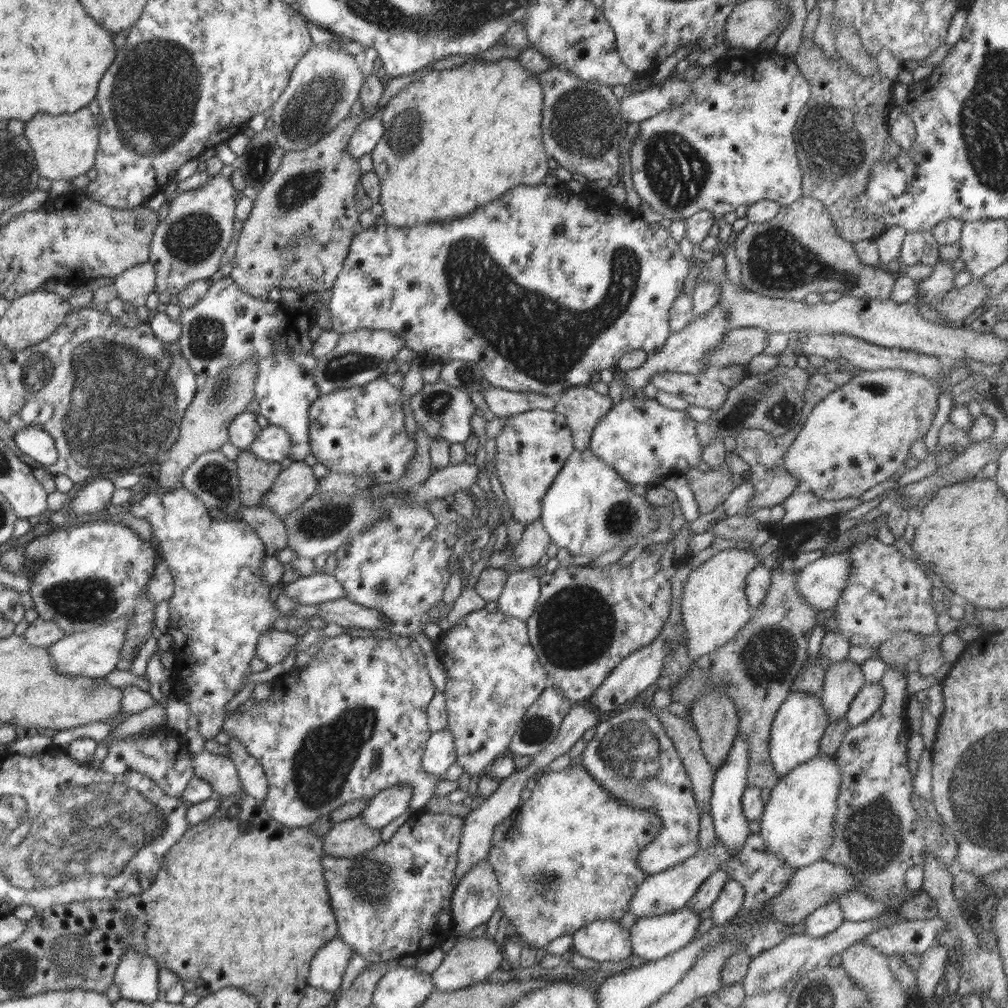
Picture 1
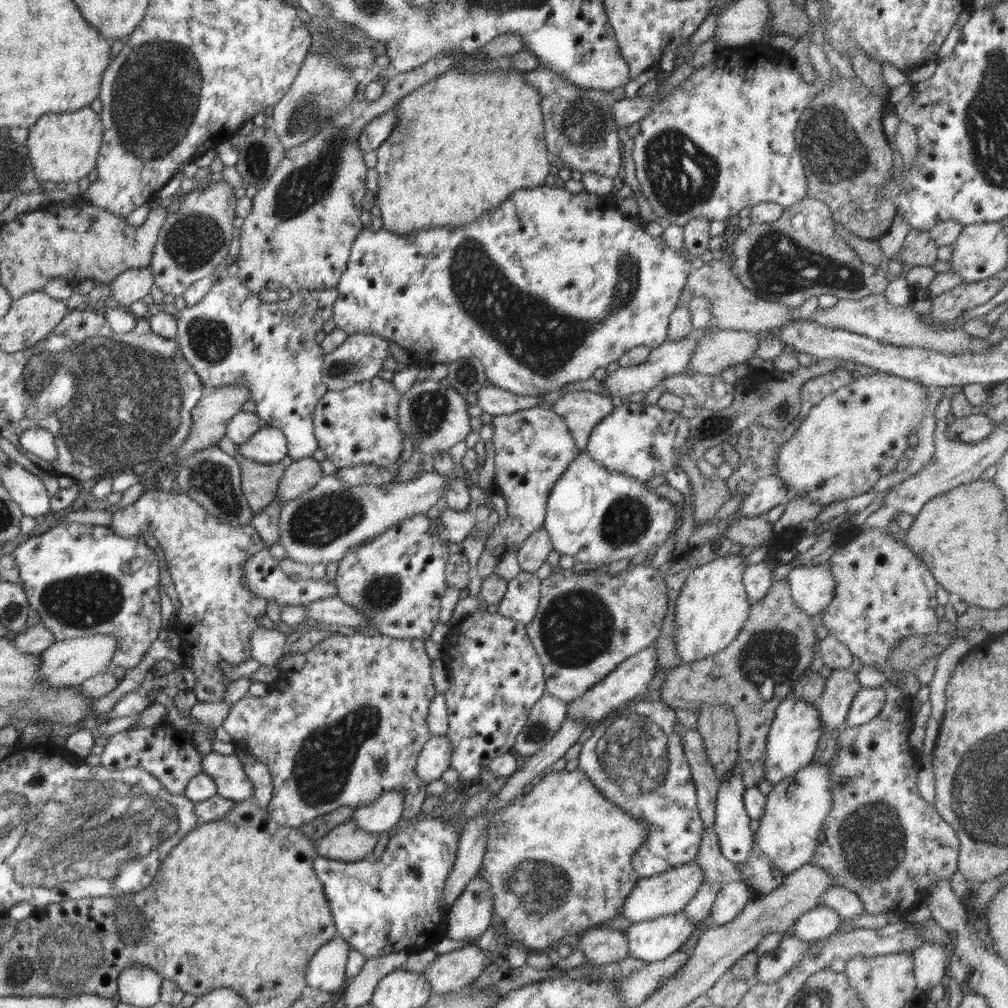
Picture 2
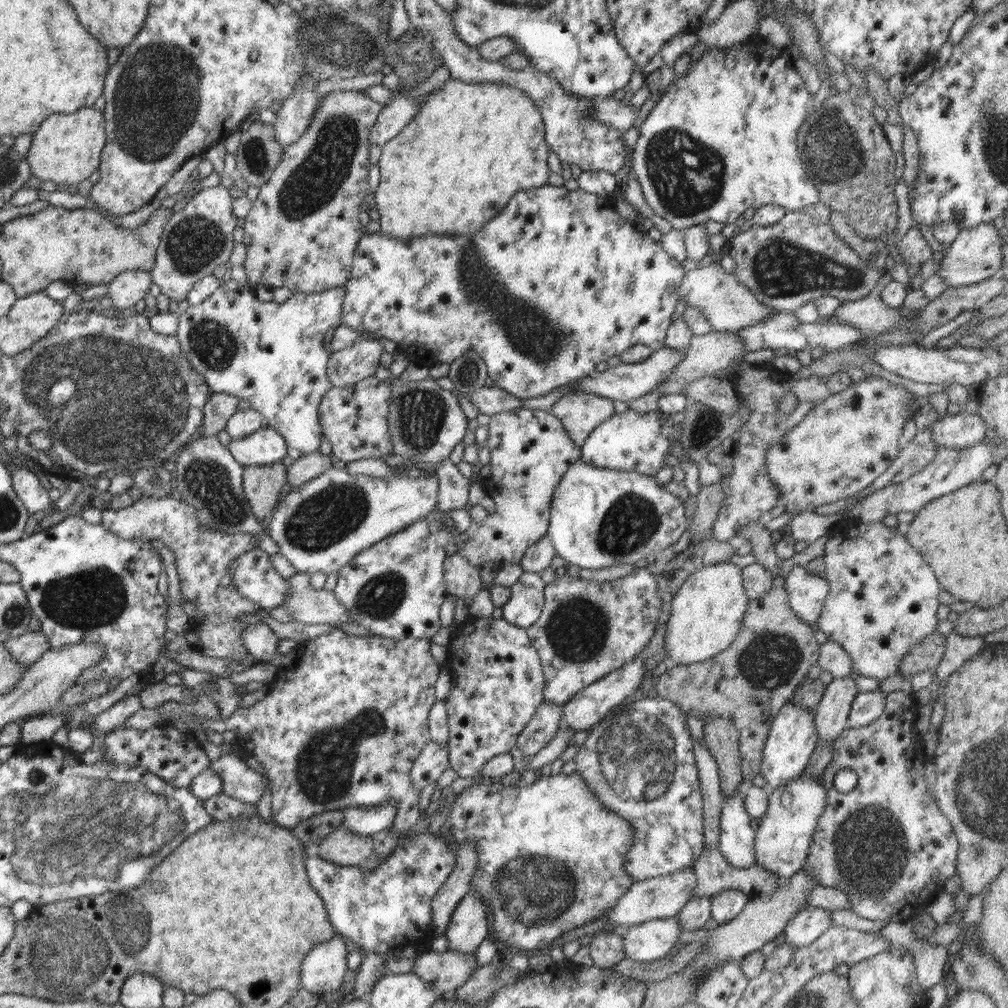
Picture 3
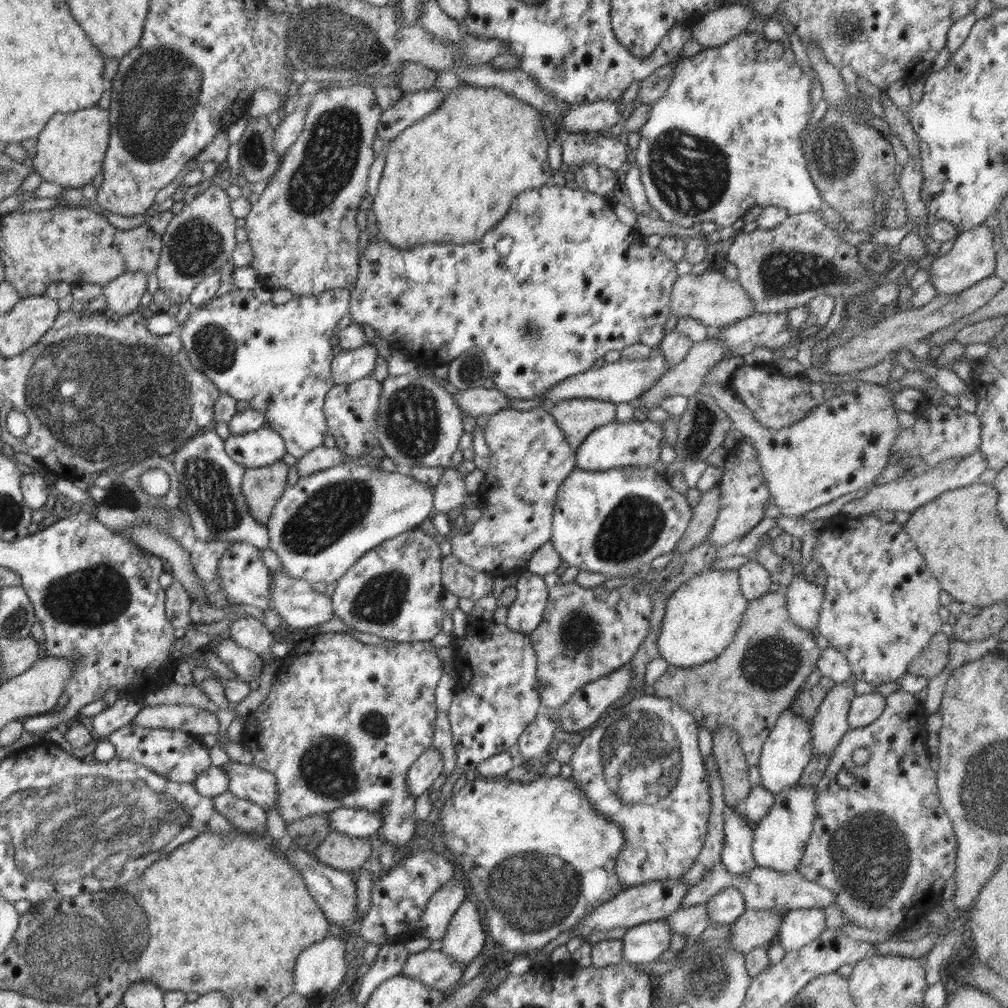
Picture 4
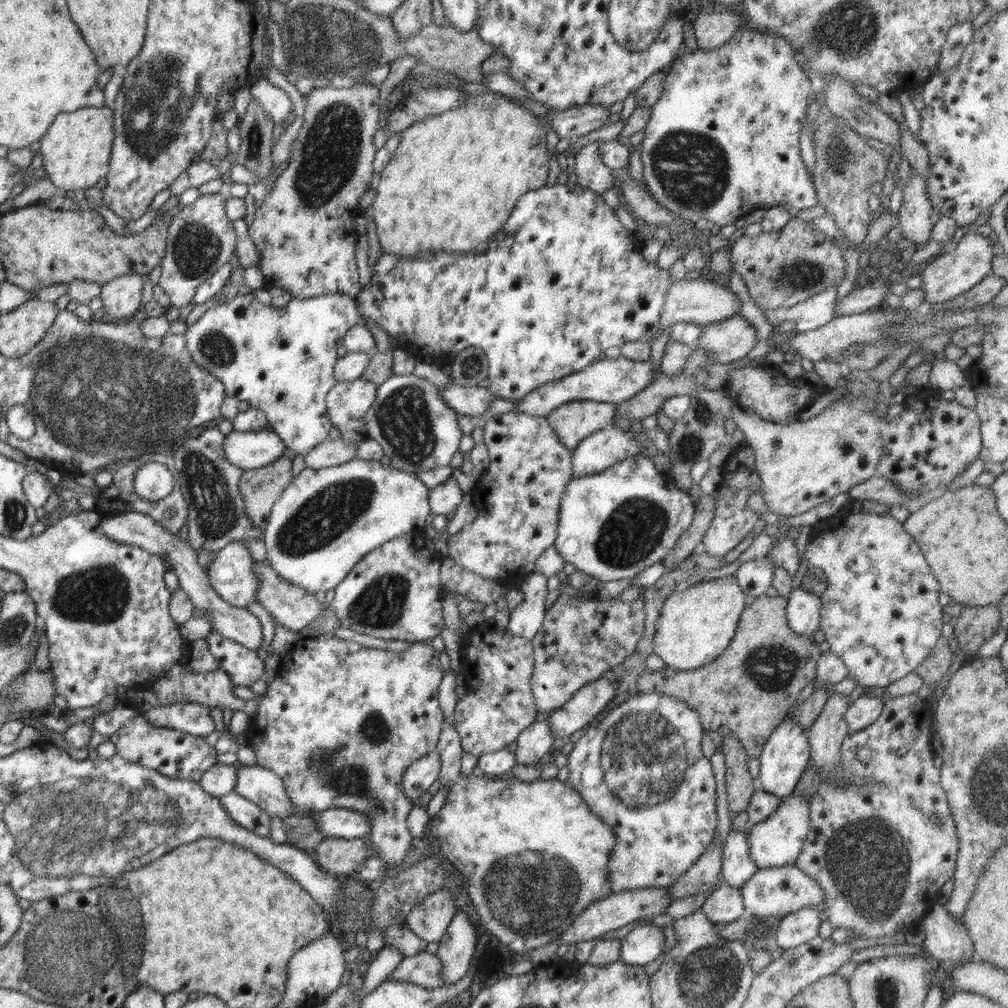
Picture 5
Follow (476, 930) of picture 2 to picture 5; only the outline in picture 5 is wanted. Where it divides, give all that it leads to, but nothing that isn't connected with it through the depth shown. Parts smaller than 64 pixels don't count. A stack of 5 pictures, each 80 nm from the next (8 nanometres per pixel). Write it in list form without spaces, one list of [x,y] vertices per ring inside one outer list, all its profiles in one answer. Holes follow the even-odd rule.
[[[470,906],[458,909],[446,934],[438,941],[440,962],[443,964],[442,986],[448,987],[464,978],[475,952],[478,935],[474,930],[473,911]]]

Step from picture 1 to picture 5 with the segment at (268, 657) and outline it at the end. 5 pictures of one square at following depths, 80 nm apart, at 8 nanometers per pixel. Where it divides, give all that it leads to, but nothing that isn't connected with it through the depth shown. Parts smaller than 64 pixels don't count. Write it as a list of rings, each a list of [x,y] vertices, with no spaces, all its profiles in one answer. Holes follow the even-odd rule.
[[[140,512],[120,513],[112,517],[104,517],[100,520],[99,528],[113,541],[138,546],[146,552],[159,556],[161,554],[169,569],[178,576],[179,587],[187,594],[196,608],[204,610],[212,617],[211,624],[218,633],[250,648],[250,650],[261,652],[262,625],[260,625],[258,618],[247,608],[232,606],[212,588],[206,570],[198,564],[198,555],[183,536],[170,534],[150,516]]]

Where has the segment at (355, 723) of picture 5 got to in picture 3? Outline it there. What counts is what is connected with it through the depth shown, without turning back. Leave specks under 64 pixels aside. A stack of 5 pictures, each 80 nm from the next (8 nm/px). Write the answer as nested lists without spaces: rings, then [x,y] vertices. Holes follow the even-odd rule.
[[[332,630],[300,643],[294,655],[294,665],[277,669],[265,698],[253,706],[238,706],[228,719],[201,718],[180,708],[159,712],[159,707],[142,707],[130,718],[125,718],[121,727],[149,729],[166,724],[175,726],[172,719],[180,714],[191,717],[206,730],[213,728],[220,733],[233,730],[238,735],[241,749],[264,767],[270,782],[273,820],[280,827],[292,829],[326,811],[342,811],[348,807],[370,808],[394,801],[397,809],[390,830],[395,838],[410,835],[422,813],[421,790],[412,782],[410,771],[424,745],[431,740],[428,715],[436,701],[434,685],[441,670],[441,664],[430,653],[430,640],[394,640],[372,634],[359,637],[342,630]]]

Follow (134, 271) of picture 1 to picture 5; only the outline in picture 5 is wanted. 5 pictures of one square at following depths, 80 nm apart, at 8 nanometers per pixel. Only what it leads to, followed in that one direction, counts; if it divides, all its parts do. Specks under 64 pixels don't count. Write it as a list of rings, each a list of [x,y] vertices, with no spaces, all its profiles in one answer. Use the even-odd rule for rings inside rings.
[[[128,273],[101,285],[102,316],[108,320],[127,320],[140,310],[142,303],[142,275]]]

